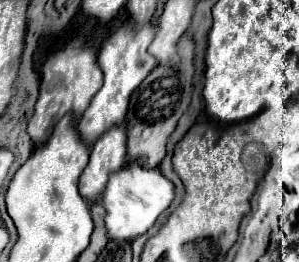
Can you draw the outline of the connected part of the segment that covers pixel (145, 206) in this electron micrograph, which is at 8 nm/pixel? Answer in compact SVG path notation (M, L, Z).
M127 163L121 171L109 177L101 201L105 207L105 225L109 239L133 241L135 237L147 233L147 229L157 221L157 217L171 205L173 183L159 169L145 169L143 165Z

